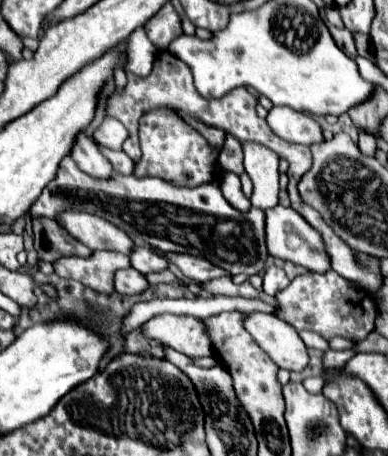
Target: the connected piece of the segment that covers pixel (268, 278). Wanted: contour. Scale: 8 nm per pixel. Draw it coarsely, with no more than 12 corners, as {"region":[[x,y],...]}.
{"region":[[269,267],[263,273],[263,291],[275,295],[289,285],[283,269]]}

